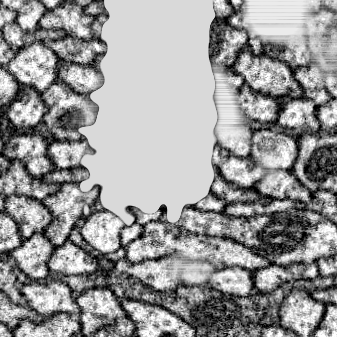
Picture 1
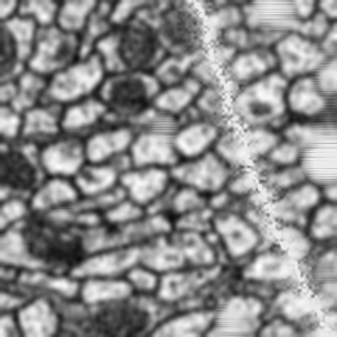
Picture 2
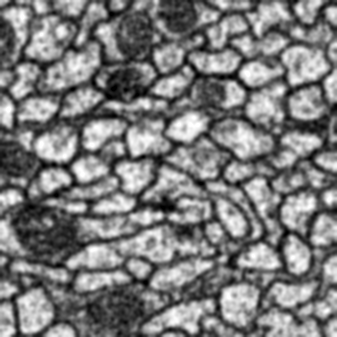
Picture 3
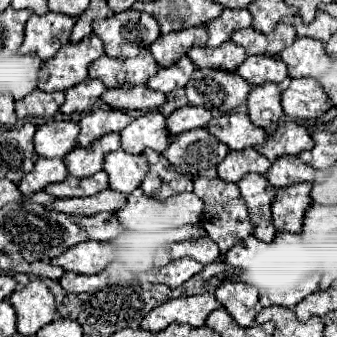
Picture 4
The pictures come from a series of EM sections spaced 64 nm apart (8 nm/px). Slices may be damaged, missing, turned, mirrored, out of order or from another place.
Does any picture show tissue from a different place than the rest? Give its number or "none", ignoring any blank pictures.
none

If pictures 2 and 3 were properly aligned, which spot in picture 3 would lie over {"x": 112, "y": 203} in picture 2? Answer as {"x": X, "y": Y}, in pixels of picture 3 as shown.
{"x": 109, "y": 193}

